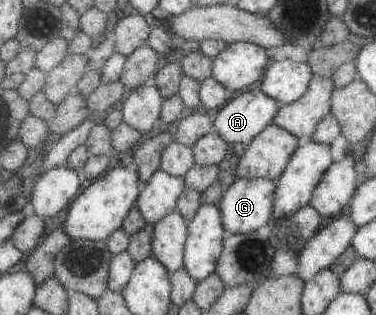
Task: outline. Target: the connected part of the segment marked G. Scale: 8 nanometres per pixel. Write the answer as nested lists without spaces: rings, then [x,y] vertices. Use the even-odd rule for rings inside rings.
[[[237,178],[217,202],[227,234],[249,233],[271,218],[272,195],[277,179]]]

